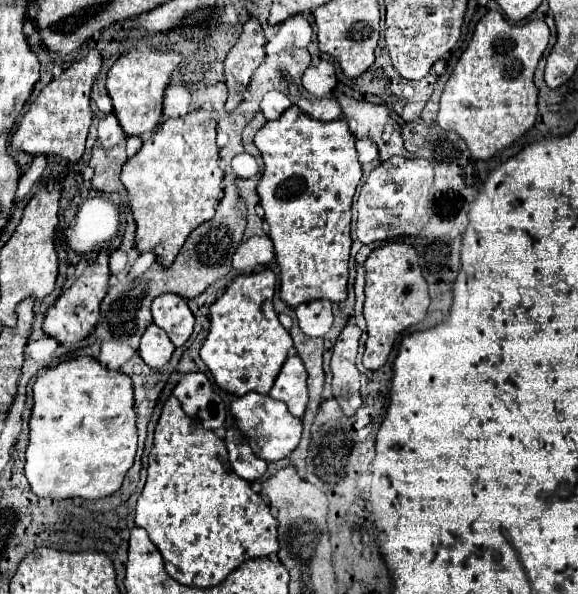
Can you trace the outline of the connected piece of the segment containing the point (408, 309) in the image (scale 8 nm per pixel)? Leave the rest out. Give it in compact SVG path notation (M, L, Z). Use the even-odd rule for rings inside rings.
M389 242L385 246L375 248L365 260L365 320L367 320L367 342L363 354L363 366L367 370L379 370L397 340L397 336L409 326L421 322L429 308L429 292L427 282L421 274L417 252L411 244L405 242Z

